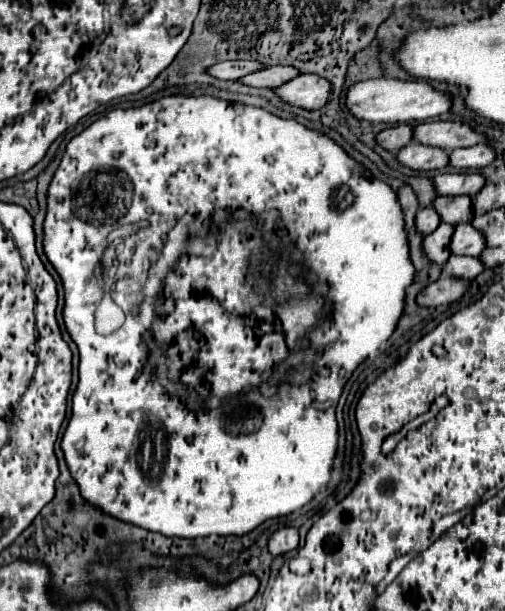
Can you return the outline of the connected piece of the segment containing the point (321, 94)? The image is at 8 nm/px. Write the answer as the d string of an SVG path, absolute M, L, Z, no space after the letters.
M300 74L276 92L282 100L290 102L292 106L300 106L306 110L318 110L330 102L332 84L322 76Z

